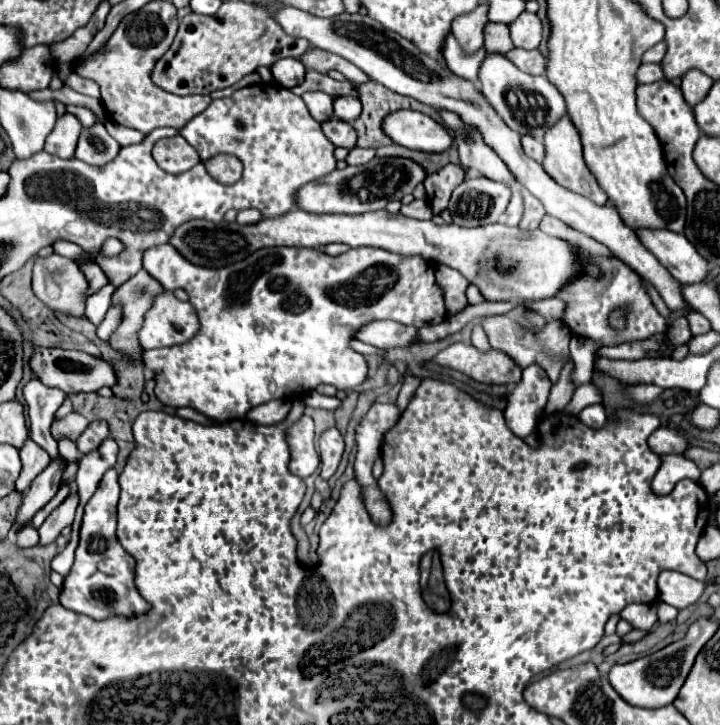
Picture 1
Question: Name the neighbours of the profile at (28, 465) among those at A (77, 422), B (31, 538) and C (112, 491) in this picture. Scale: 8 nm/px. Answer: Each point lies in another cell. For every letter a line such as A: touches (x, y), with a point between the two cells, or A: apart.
A: apart
B: apart
C: apart

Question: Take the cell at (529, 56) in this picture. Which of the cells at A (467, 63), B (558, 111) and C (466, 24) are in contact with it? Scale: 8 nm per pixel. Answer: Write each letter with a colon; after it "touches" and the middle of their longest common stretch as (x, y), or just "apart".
A: apart
B: touches (520, 69)
C: apart

